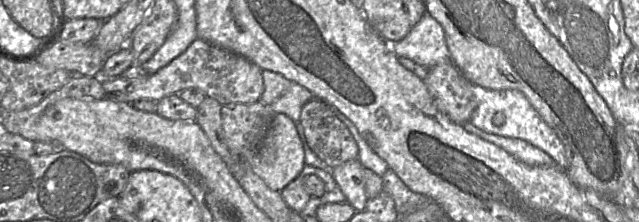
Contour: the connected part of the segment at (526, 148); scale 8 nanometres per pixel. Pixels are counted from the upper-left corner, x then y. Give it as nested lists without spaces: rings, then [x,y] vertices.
[[[466,121],[461,125],[466,131],[493,143],[494,145],[505,150],[516,159],[528,165],[553,166],[556,164],[554,159],[552,159],[547,153],[533,146],[525,140],[500,136],[482,131],[469,121]]]

